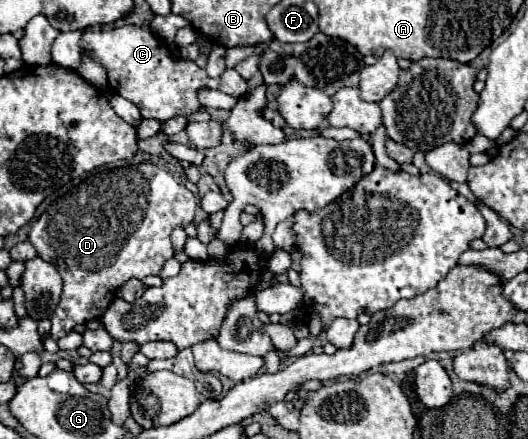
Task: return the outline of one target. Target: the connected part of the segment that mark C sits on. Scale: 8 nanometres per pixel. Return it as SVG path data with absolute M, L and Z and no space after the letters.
M123 25L109 31L87 29L81 37L83 49L91 51L107 69L109 87L139 107L143 119L167 121L179 115L193 115L203 109L197 93L201 89L221 89L227 95L241 97L247 93L247 81L235 69L225 69L217 79L209 77L195 61L175 57L173 47L165 45L151 31L139 25Z

